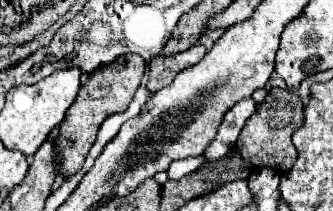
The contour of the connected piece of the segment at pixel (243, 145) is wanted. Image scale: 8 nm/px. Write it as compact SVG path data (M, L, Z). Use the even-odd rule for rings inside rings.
M272 88L268 92L268 96L264 98L264 102L258 104L256 112L246 120L246 124L238 136L236 148L240 150L244 160L254 164L256 168L266 166L266 168L276 170L278 174L286 174L298 156L296 148L292 144L292 134L302 126L302 118L304 118L304 110L302 110L300 96L290 90Z

